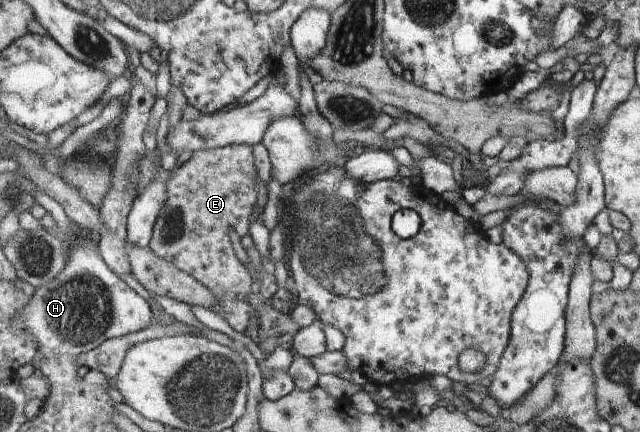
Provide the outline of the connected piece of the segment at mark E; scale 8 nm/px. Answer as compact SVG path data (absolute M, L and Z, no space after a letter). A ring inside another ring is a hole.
M237 144L193 153L190 160L175 169L166 184L167 201L159 212L148 247L159 257L173 262L181 271L206 285L217 299L217 303L209 309L223 317L235 331L247 331L251 315L256 314L248 300L251 285L254 285L253 278L245 265L237 259L229 231L232 227L240 237L250 233L250 217L257 203L257 166L255 167L253 149L247 144Z

